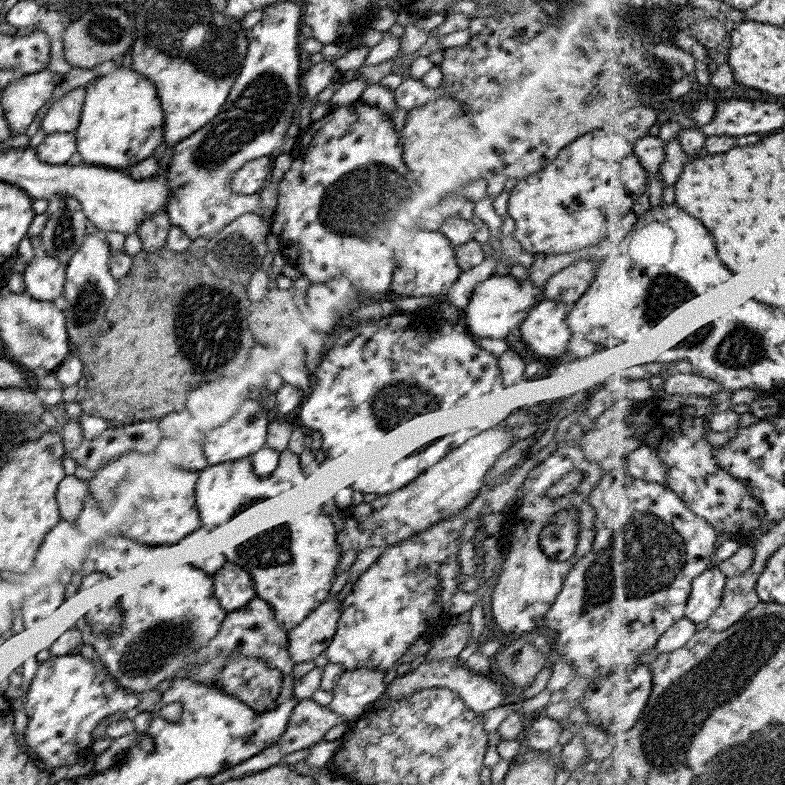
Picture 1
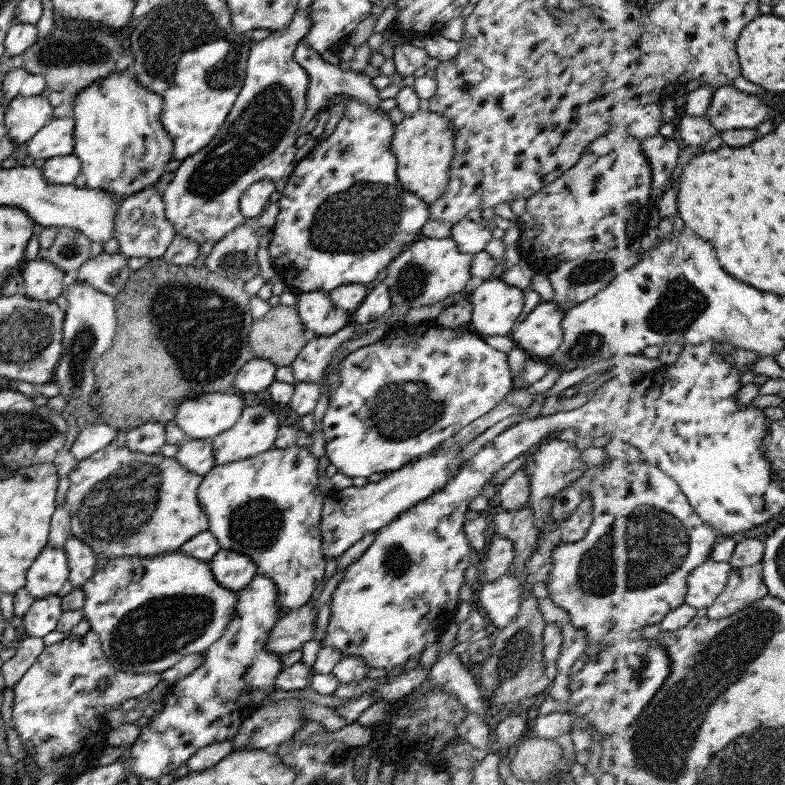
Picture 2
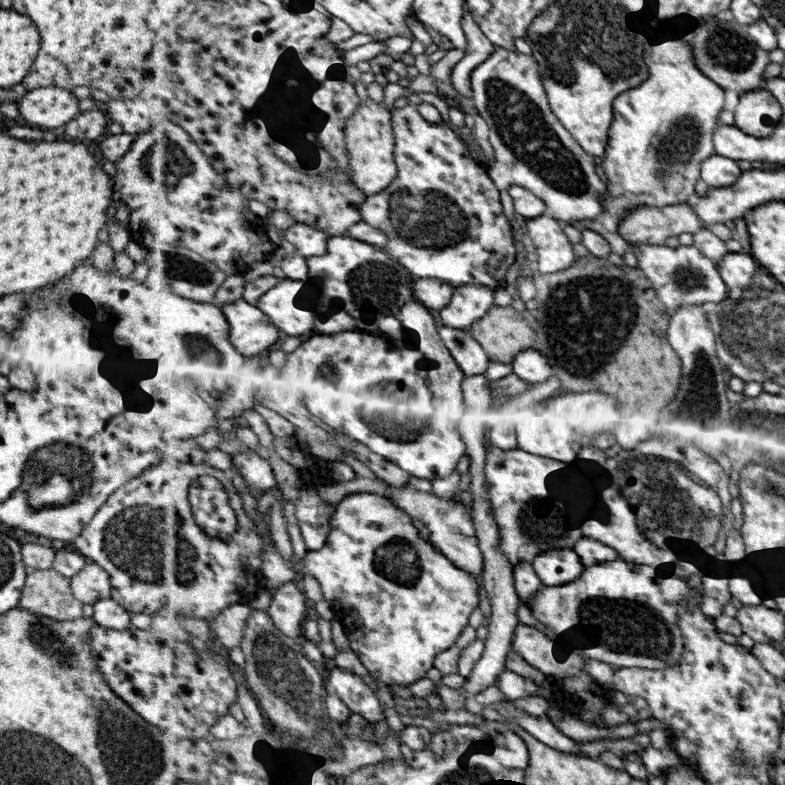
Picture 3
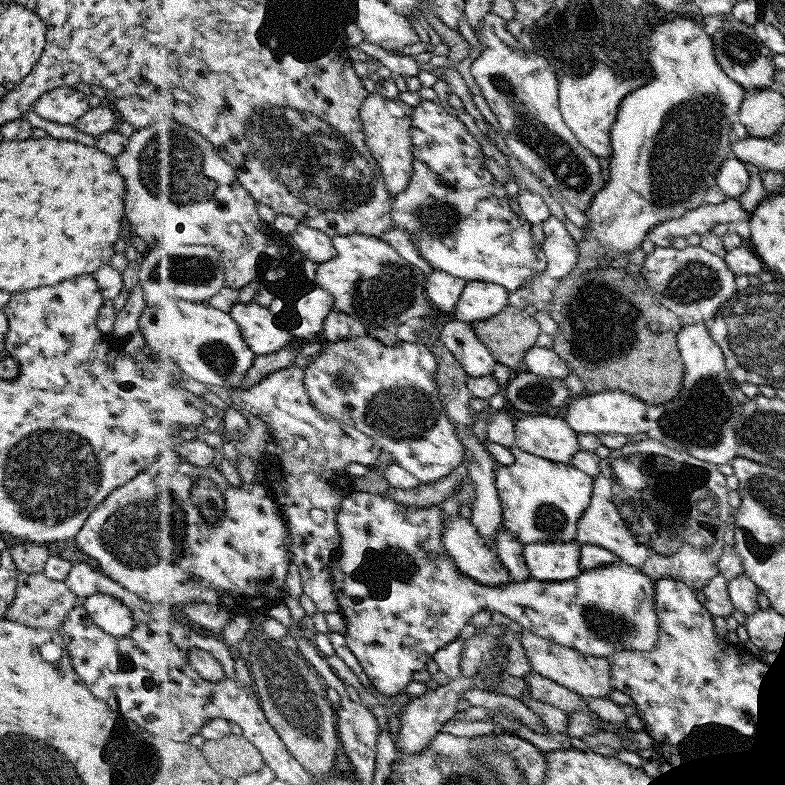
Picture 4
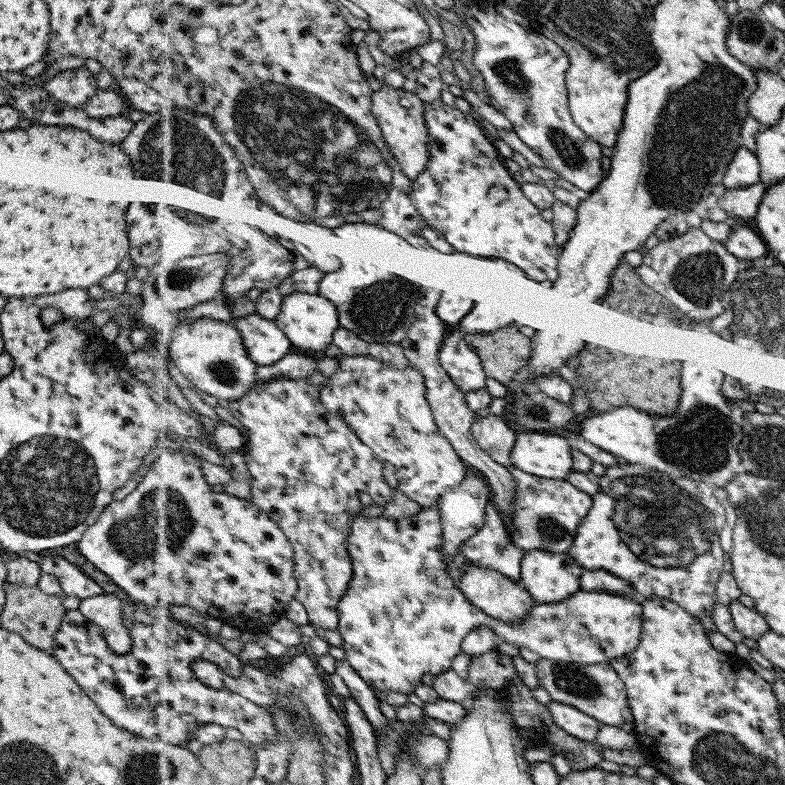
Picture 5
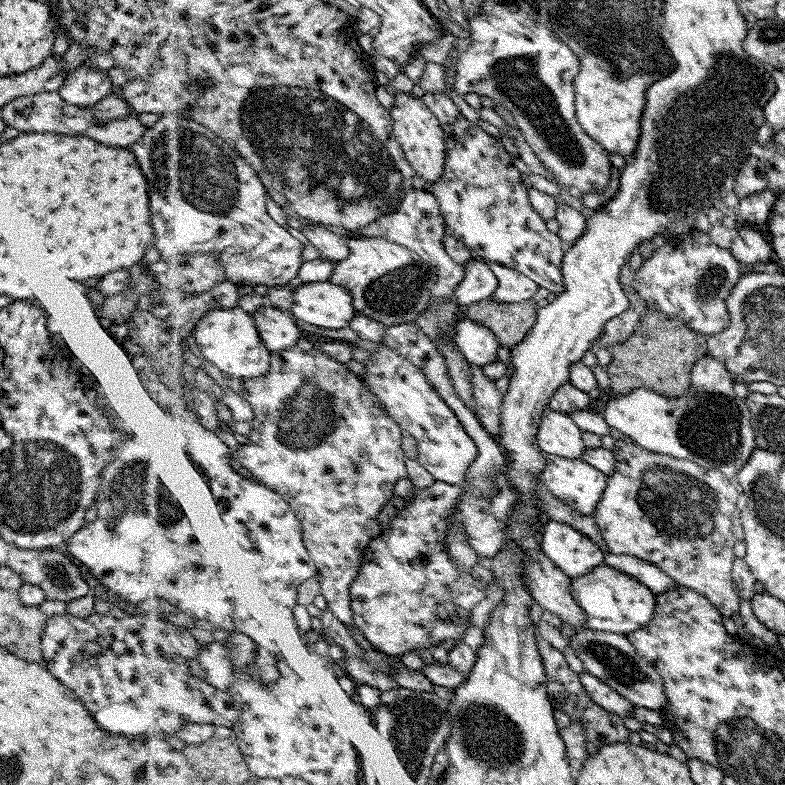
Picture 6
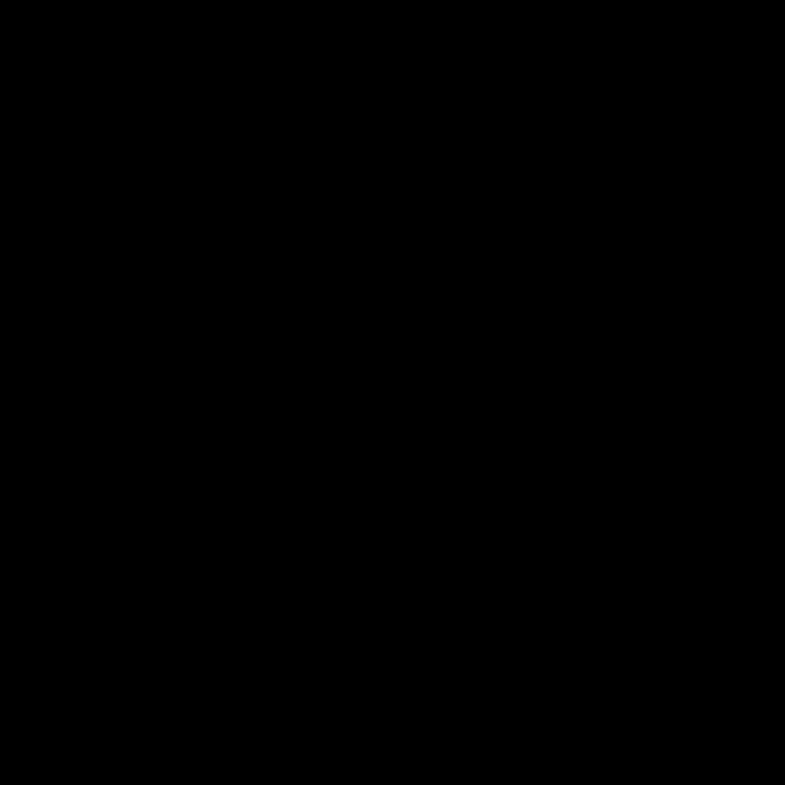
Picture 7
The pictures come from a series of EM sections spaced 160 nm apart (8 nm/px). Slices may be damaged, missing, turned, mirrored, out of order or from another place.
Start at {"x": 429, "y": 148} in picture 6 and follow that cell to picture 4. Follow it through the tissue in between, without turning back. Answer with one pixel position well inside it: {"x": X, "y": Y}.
{"x": 390, "y": 138}

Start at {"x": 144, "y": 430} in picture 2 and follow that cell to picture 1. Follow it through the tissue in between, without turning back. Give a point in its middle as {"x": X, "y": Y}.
{"x": 93, "y": 453}

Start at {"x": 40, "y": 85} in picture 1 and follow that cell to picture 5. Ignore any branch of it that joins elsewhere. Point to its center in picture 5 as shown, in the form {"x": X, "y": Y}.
{"x": 774, "y": 94}

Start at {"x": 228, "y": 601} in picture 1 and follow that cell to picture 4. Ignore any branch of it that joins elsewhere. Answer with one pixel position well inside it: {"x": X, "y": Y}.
{"x": 550, "y": 562}

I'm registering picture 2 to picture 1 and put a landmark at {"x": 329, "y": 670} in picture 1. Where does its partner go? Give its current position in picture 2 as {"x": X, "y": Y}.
{"x": 328, "y": 653}

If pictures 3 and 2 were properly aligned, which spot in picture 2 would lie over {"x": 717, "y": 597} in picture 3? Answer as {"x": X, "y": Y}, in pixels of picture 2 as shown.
{"x": 72, "y": 596}

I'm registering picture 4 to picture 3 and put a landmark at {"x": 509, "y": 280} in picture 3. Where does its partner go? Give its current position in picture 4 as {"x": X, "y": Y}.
{"x": 514, "y": 281}

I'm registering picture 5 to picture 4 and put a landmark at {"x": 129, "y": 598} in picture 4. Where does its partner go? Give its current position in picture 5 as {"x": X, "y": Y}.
{"x": 127, "y": 607}

